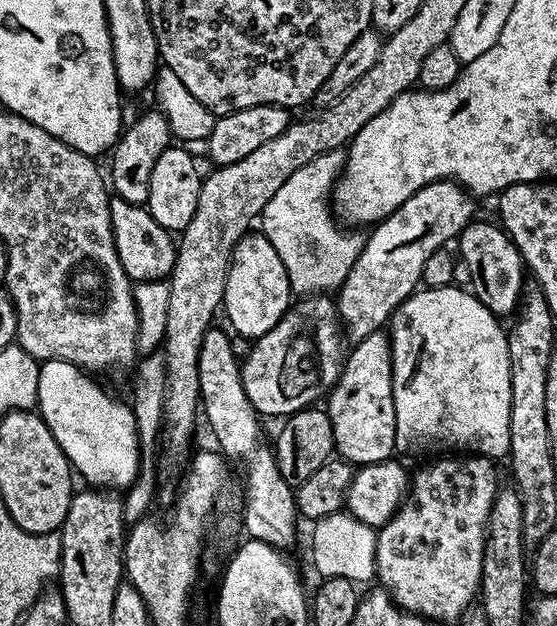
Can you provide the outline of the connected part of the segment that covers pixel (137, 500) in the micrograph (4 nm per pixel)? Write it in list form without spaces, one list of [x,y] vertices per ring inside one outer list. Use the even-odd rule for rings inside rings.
[[[159,354],[145,355],[135,364],[136,392],[130,398],[132,412],[136,415],[136,436],[140,438],[140,468],[136,480],[126,489],[128,499],[123,500],[124,522],[133,525],[149,514],[152,493],[158,480],[158,440],[160,425],[164,421],[164,361]]]

